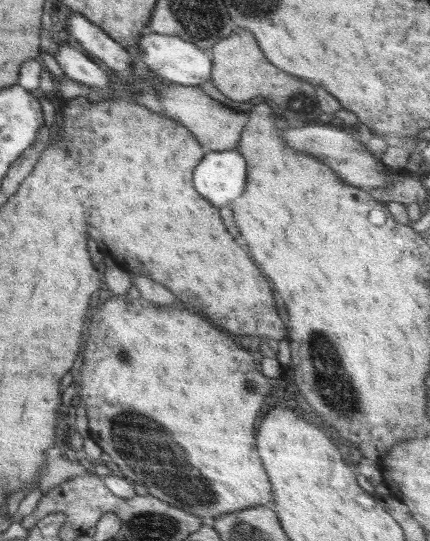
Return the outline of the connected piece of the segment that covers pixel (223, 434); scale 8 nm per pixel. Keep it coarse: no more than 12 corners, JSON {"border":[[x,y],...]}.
{"border":[[114,296],[80,370],[89,437],[211,522],[272,502],[276,382],[200,316]]}

